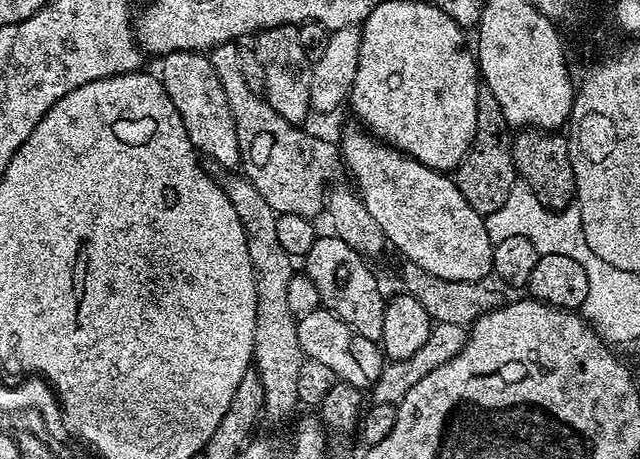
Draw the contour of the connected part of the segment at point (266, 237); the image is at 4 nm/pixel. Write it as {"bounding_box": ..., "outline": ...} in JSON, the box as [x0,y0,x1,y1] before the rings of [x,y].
{"bounding_box":[224,175,304,417],"outline":[[[242,175],[234,176],[238,177],[225,182],[224,188],[232,207],[236,207],[236,215],[240,215],[240,223],[244,227],[248,243],[248,255],[254,268],[254,282],[258,288],[252,365],[260,375],[265,416],[286,417],[300,405],[296,395],[296,382],[304,360],[298,338],[298,318],[295,317],[292,307],[288,307],[290,281],[296,276],[295,262],[286,254],[284,247],[280,247],[280,238],[276,236],[278,214],[272,207],[268,207],[264,195],[256,191],[251,181],[247,181]]]}

